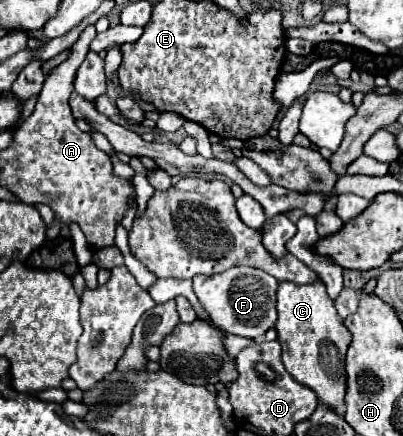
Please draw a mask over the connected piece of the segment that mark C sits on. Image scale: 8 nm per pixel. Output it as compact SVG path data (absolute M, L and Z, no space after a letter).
M278 284L278 320L276 320L278 342L282 346L282 362L290 376L314 388L320 402L330 404L338 414L344 414L344 392L346 392L346 372L344 356L350 344L350 332L336 314L334 302L326 292L326 284Z

